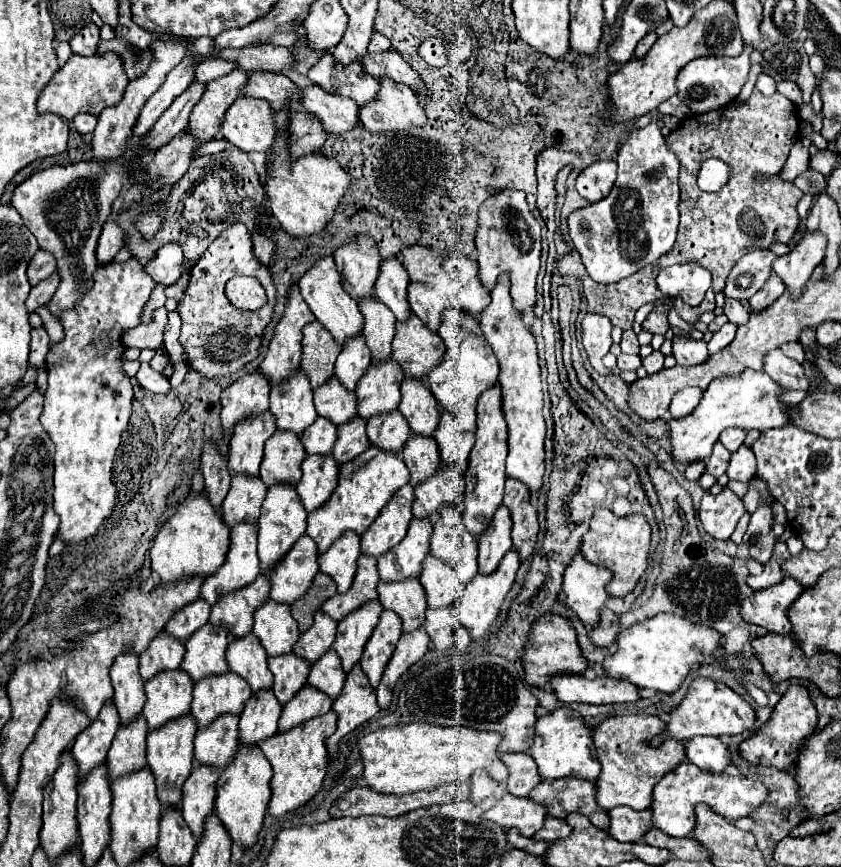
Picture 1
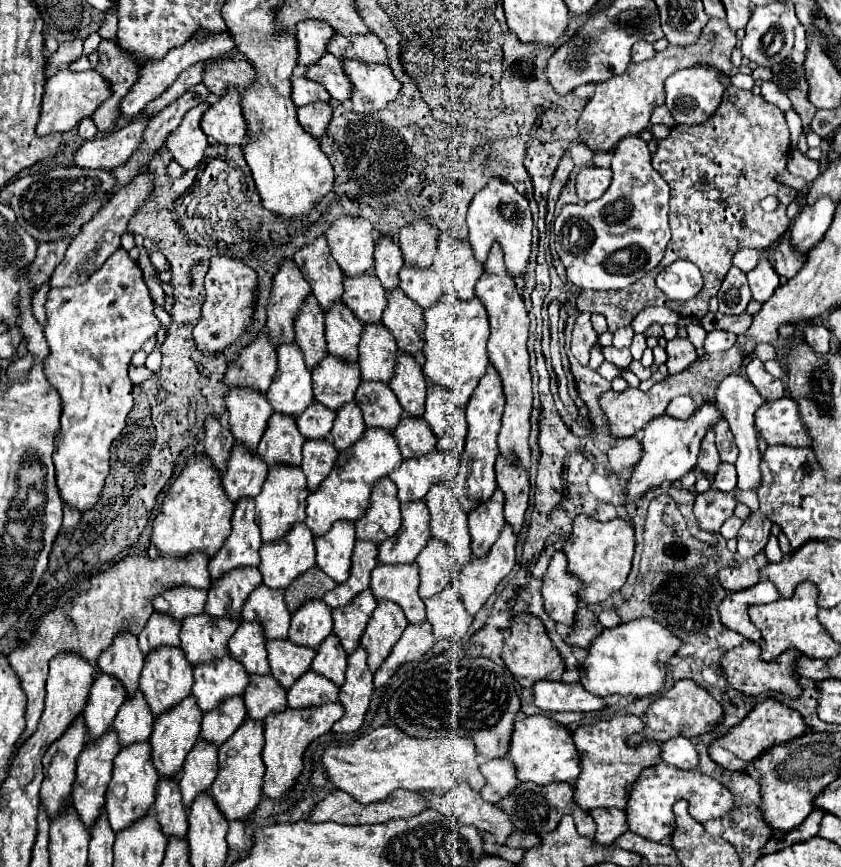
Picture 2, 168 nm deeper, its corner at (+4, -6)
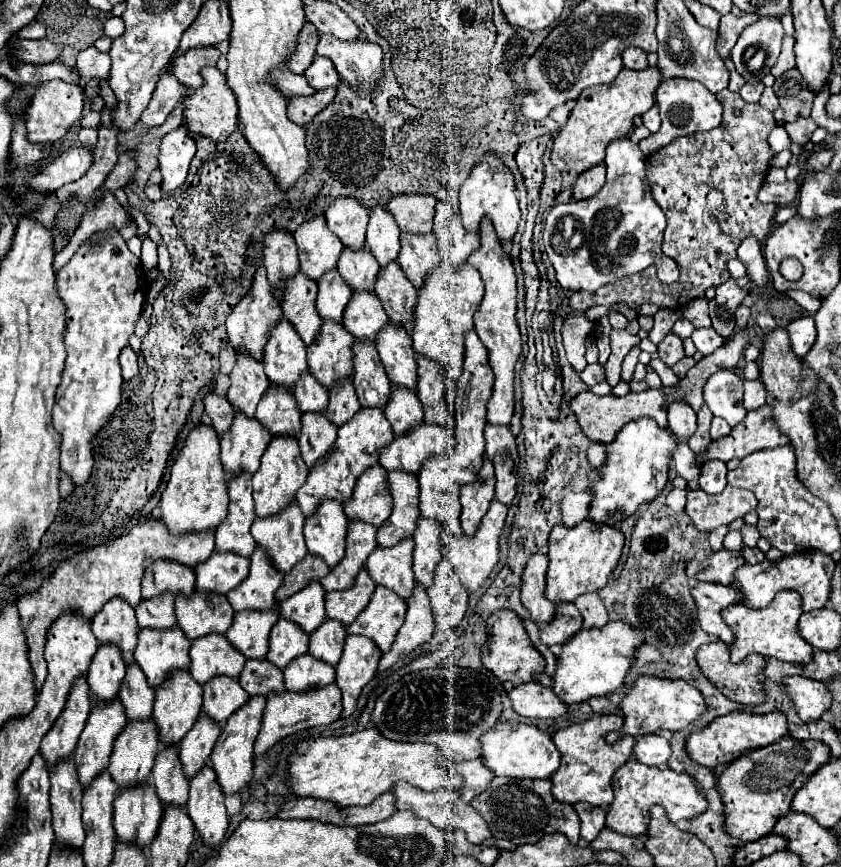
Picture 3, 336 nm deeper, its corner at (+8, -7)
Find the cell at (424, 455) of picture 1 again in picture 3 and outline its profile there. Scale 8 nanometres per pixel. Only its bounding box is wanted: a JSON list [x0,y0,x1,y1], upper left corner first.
[383,388,423,436]

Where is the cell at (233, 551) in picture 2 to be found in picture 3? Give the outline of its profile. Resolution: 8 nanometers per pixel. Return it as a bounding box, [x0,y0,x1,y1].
[215,474,255,558]

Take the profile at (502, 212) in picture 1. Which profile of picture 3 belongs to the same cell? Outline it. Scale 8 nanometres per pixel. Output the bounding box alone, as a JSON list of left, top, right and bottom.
[459,154,521,242]

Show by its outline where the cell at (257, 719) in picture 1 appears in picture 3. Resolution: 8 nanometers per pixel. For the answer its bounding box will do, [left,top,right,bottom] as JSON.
[239,660,285,696]

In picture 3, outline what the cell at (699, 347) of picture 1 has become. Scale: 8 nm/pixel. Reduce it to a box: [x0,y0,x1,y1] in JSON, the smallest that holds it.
[657,332,685,366]

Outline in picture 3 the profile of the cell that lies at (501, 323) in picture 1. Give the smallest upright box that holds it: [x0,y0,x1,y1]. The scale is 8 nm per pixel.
[469,218,521,426]

